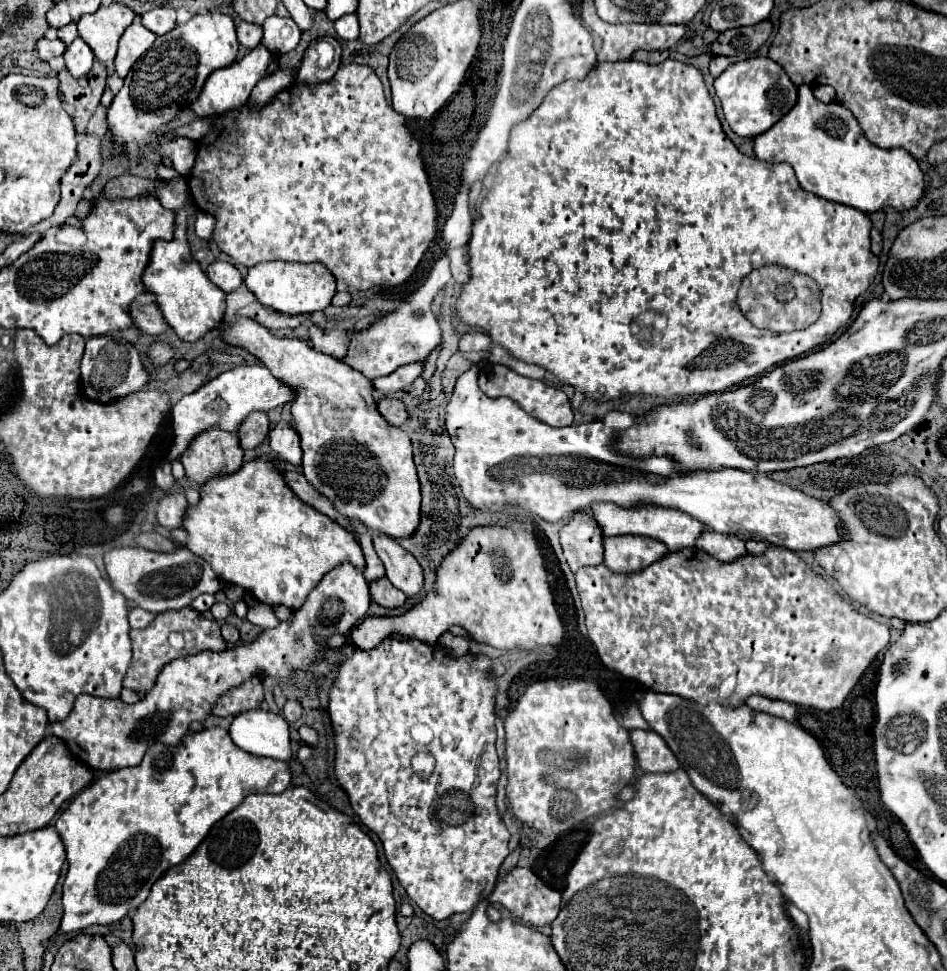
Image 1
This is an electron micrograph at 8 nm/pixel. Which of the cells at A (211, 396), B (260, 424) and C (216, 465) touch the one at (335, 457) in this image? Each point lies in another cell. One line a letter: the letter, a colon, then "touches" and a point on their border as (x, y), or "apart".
A: touches (279, 379)
B: apart
C: apart

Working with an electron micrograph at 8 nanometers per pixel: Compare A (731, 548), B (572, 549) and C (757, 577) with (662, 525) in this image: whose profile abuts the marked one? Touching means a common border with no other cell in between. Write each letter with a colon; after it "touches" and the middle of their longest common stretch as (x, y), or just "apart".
A: touches (699, 536)
B: touches (596, 523)
C: touches (681, 549)

